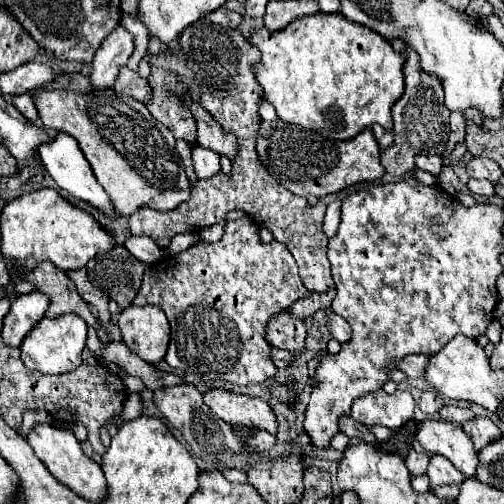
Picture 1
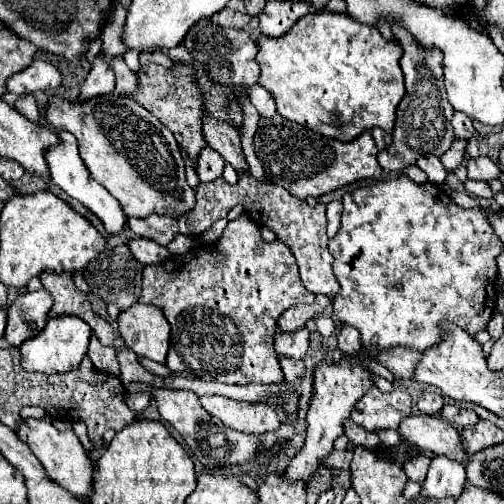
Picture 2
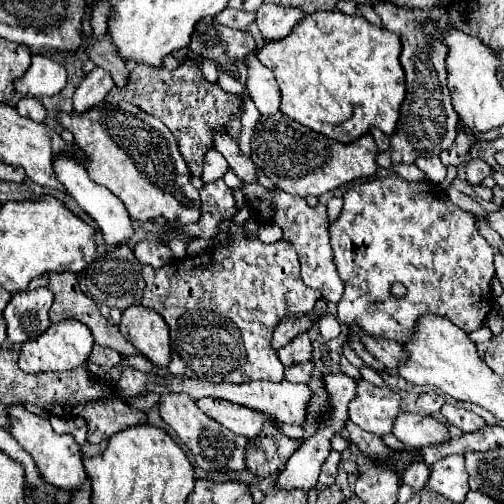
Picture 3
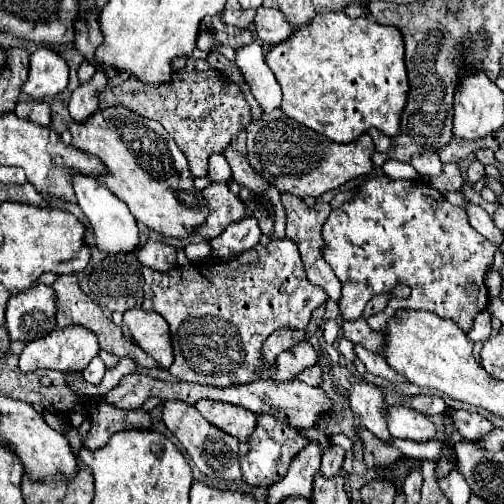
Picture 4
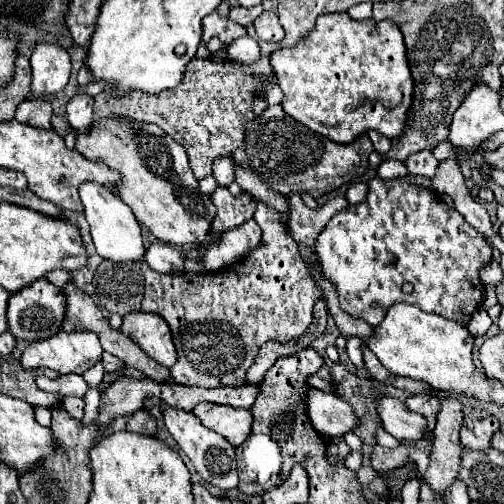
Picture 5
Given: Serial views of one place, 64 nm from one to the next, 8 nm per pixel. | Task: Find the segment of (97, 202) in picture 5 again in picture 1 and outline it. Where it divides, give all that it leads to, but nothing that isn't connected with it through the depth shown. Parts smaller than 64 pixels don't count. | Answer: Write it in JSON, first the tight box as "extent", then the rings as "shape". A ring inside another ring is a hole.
{"extent":[38,132,116,216],"shape":[[[64,132],[56,134],[56,138],[54,138],[52,142],[42,144],[42,148],[38,150],[38,156],[40,156],[44,168],[48,170],[48,174],[54,178],[54,182],[56,182],[60,188],[68,190],[68,192],[70,192],[74,198],[78,198],[78,200],[90,202],[92,206],[100,208],[100,210],[106,212],[108,216],[114,216],[114,214],[116,214],[116,212],[114,212],[114,206],[112,206],[112,202],[110,202],[110,198],[108,198],[108,194],[106,194],[104,188],[98,184],[98,180],[96,180],[96,176],[94,176],[94,172],[92,172],[92,168],[90,168],[90,164],[88,164],[88,160],[86,160],[86,156],[80,152],[80,146],[76,144],[76,140],[74,140],[72,136],[64,134]]]}

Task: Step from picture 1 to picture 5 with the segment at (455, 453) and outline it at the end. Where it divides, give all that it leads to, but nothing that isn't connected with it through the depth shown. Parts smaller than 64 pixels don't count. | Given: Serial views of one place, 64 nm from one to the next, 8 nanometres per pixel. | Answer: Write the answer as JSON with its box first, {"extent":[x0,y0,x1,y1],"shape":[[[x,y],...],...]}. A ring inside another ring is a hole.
{"extent":[378,394,428,440],"shape":[[[384,394],[378,402],[378,414],[384,430],[388,430],[396,440],[422,440],[428,434],[428,422],[398,398]]]}

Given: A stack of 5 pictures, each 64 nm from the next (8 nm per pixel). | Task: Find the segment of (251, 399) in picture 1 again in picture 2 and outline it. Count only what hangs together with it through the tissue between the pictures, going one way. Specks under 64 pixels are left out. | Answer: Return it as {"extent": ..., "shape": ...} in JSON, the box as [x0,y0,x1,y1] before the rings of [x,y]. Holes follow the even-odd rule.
{"extent":[200,396,280,434],"shape":[[[202,396],[200,402],[212,416],[220,418],[232,430],[262,434],[280,428],[280,420],[270,404],[244,404],[240,400],[228,400],[226,396]]]}

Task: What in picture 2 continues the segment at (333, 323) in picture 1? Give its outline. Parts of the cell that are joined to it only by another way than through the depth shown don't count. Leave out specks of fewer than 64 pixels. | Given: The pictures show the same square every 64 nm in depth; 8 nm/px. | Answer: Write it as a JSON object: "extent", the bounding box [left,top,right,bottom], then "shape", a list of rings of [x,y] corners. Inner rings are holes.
{"extent":[338,324,360,354],"shape":[[[342,324],[340,332],[338,332],[338,346],[342,352],[346,354],[354,354],[360,350],[360,334],[348,326],[348,324]]]}

